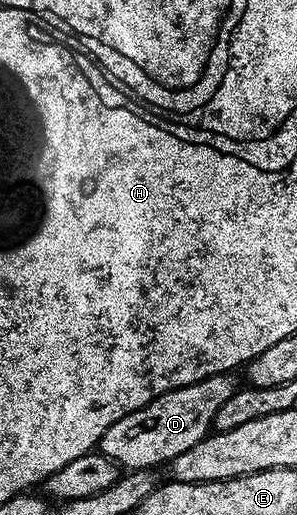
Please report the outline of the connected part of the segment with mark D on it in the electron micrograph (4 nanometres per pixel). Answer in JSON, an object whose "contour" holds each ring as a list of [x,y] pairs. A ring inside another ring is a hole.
{"contour":[[[233,373],[213,374],[199,382],[188,384],[184,388],[176,388],[172,392],[161,394],[160,397],[154,398],[148,405],[140,407],[136,412],[126,414],[120,420],[116,420],[116,424],[112,424],[108,432],[104,432],[104,436],[97,444],[97,449],[127,471],[165,467],[173,458],[180,456],[180,452],[188,452],[192,444],[200,444],[200,440],[211,433],[217,409],[220,408],[220,404],[224,404],[224,400],[228,400],[228,396],[232,396],[235,392],[234,377]]]}

